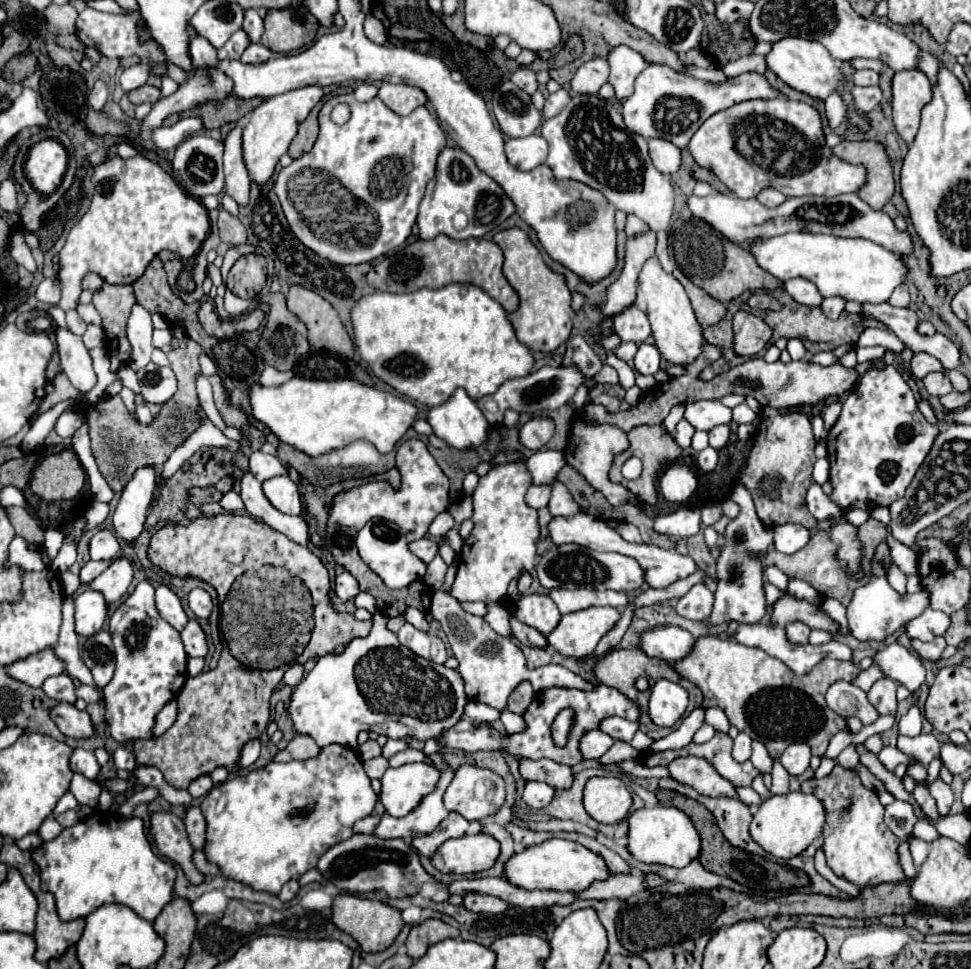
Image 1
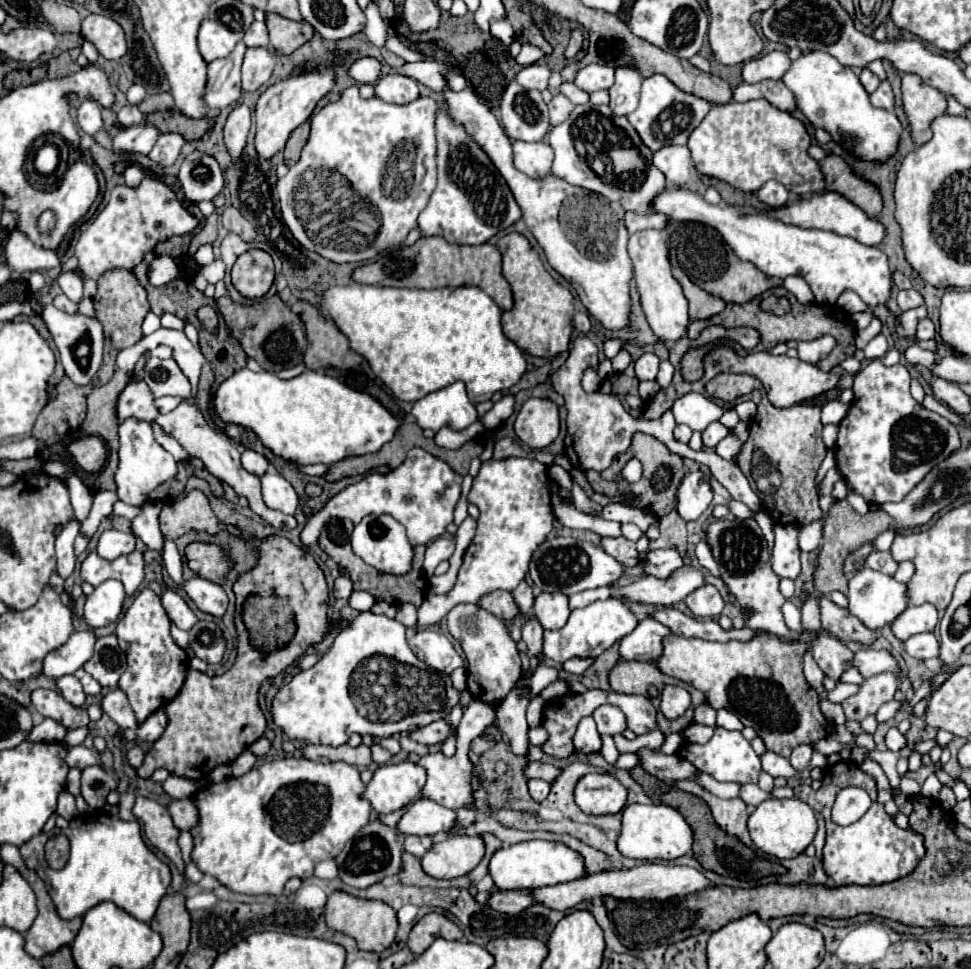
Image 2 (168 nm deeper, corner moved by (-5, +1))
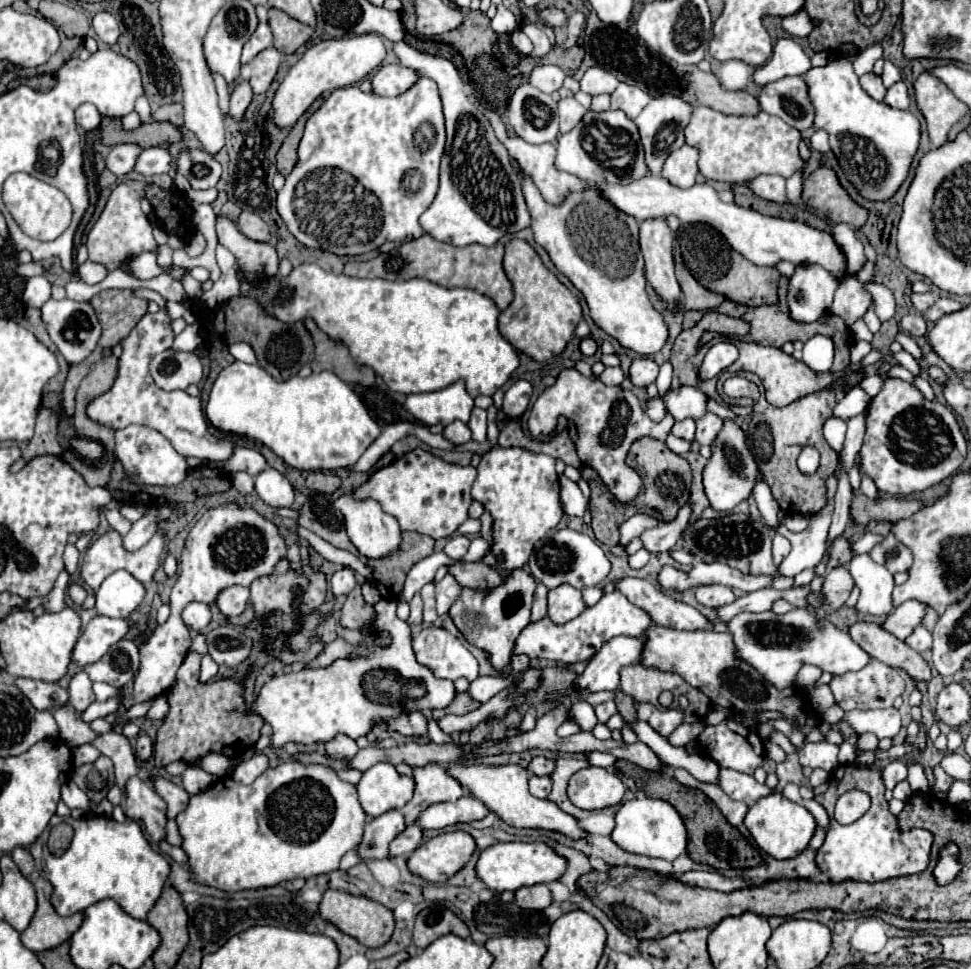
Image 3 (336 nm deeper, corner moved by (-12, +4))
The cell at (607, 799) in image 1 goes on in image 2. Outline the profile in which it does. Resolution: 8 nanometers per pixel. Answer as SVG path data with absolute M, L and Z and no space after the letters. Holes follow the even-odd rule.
M586 774L574 794L580 810L596 816L622 812L628 798L628 790L612 774Z

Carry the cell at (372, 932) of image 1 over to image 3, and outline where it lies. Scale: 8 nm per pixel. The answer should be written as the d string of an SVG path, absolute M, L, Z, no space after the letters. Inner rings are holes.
M327 889L323 893L323 899L319 903L319 915L325 921L333 923L339 931L357 939L361 945L365 945L369 949L385 945L393 933L393 927L395 927L395 919L393 919L391 909L387 909L381 903L371 901L367 897L355 897L355 895L349 895L345 891L333 891L333 889Z

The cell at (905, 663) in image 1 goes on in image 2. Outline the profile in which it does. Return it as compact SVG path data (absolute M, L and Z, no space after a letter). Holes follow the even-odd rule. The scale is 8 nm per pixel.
M872 648L858 650L854 654L852 666L860 668L864 678L876 676L876 674L882 674L882 672L892 672L892 674L900 674L902 672L900 662L888 650L872 650Z

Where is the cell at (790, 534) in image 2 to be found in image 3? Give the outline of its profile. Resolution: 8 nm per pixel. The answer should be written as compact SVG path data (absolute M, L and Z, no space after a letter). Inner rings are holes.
M773 535L773 561L781 563L781 559L785 559L785 555L789 555L789 541L783 535Z

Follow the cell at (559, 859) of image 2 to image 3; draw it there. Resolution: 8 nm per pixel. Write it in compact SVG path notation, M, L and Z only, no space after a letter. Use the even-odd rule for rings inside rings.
M495 843L479 853L475 873L485 883L487 889L503 893L503 891L517 891L521 887L531 887L537 883L557 881L565 873L565 867L567 861L545 843Z

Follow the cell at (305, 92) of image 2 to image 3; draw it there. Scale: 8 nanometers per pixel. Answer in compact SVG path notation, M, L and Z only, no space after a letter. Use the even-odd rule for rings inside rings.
M377 33L327 39L327 41L321 41L313 47L309 47L305 51L305 55L289 69L289 73L285 75L285 79L281 81L281 85L275 93L273 121L277 123L277 127L291 129L295 125L295 121L307 111L307 107L317 97L365 79L375 67L381 65L383 59L385 59L385 45Z

